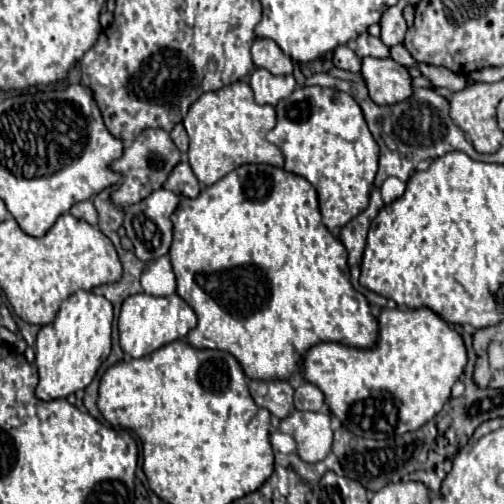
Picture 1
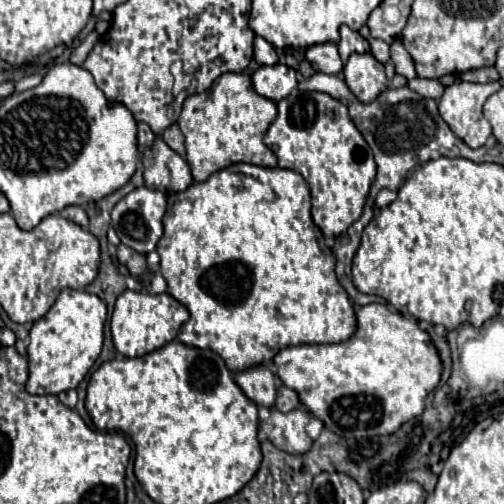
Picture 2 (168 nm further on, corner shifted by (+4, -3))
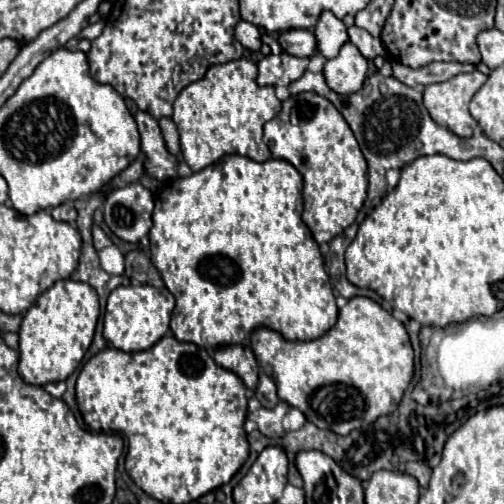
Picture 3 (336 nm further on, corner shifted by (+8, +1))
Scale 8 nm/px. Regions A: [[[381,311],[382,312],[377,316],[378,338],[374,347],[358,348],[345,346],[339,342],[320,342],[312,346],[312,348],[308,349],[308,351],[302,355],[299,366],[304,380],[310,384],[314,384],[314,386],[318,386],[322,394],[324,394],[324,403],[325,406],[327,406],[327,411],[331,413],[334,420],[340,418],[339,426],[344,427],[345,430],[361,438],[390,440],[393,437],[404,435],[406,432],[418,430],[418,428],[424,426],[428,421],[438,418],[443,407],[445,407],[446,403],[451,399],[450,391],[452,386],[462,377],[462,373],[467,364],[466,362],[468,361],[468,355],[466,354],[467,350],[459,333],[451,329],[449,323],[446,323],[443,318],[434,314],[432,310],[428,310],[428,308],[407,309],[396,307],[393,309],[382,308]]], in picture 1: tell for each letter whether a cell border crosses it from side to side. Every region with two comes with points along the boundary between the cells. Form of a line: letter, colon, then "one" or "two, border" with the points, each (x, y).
A: one

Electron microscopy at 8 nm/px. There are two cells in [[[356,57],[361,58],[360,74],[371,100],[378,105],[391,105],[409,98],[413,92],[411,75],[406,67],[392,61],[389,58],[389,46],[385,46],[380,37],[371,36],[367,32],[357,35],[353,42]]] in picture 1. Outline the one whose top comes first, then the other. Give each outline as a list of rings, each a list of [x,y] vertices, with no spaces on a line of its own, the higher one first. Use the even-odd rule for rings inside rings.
[[[367,32],[357,35],[353,42],[356,57],[364,59],[367,57],[373,58],[388,58],[389,46],[385,46],[380,40],[380,37],[371,36]]]
[[[392,58],[361,59],[360,74],[371,100],[378,105],[391,105],[409,98],[413,92],[411,75],[406,67]]]

